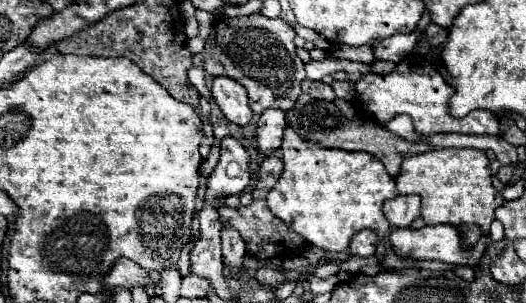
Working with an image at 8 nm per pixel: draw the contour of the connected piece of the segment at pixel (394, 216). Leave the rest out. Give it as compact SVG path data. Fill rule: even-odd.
M417 194L395 196L383 204L383 214L395 228L405 228L421 214L421 198Z

